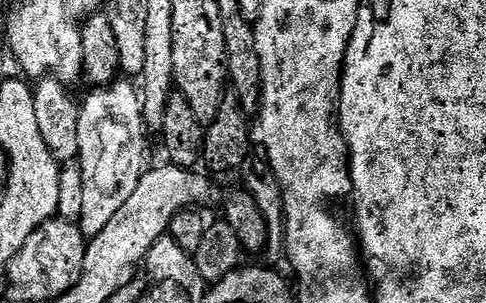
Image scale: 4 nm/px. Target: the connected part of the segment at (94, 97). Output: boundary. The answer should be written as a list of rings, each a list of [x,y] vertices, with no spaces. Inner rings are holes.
[[[116,83],[90,89],[80,103],[78,116],[79,161],[82,166],[83,202],[79,217],[81,233],[93,238],[111,224],[115,212],[127,204],[131,192],[139,184],[143,173],[141,145],[144,144],[146,127],[142,121],[142,99],[133,86]]]

